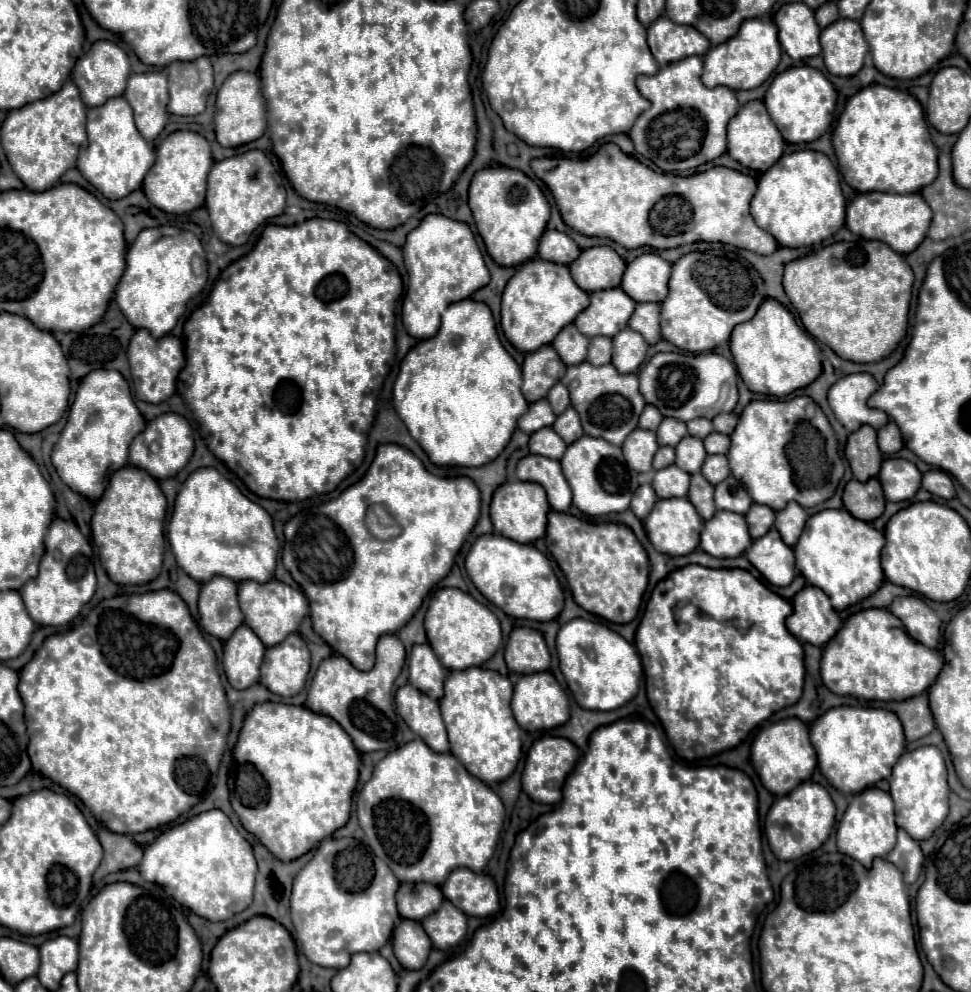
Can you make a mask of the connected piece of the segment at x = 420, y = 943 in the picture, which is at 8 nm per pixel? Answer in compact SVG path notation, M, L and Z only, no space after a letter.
M400 920L394 930L392 946L398 962L408 970L420 970L432 950L432 942L422 930L422 924L414 920Z

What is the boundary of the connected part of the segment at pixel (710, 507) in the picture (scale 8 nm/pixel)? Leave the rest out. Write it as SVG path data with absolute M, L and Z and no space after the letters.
M698 472L692 474L692 482L690 482L690 492L688 492L688 500L694 504L694 508L698 510L698 514L704 520L710 520L716 512L714 506L714 486L710 482L706 482L706 478Z

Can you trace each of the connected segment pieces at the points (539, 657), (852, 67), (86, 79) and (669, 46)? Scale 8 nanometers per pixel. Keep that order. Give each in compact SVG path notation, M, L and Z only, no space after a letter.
M528 626L512 630L504 654L508 668L516 674L532 674L550 668L550 652L544 636Z
M838 18L838 22L826 26L820 34L820 44L824 64L836 76L854 76L862 68L868 52L860 22L850 18Z
M108 40L94 42L92 48L88 50L88 54L78 58L78 62L72 70L72 82L78 86L78 90L82 94L82 102L86 106L100 106L108 98L122 96L128 76L130 76L130 60L128 60L126 52Z
M660 16L648 26L648 46L656 62L666 66L686 56L704 56L710 42L702 32L694 30L694 26L682 26L668 16Z

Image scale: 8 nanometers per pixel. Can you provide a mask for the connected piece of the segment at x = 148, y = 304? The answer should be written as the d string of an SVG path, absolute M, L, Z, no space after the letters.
M176 226L144 228L128 246L126 270L116 286L114 300L134 328L146 328L154 338L162 338L184 314L186 302L202 292L206 280L208 262L204 248L192 232Z

